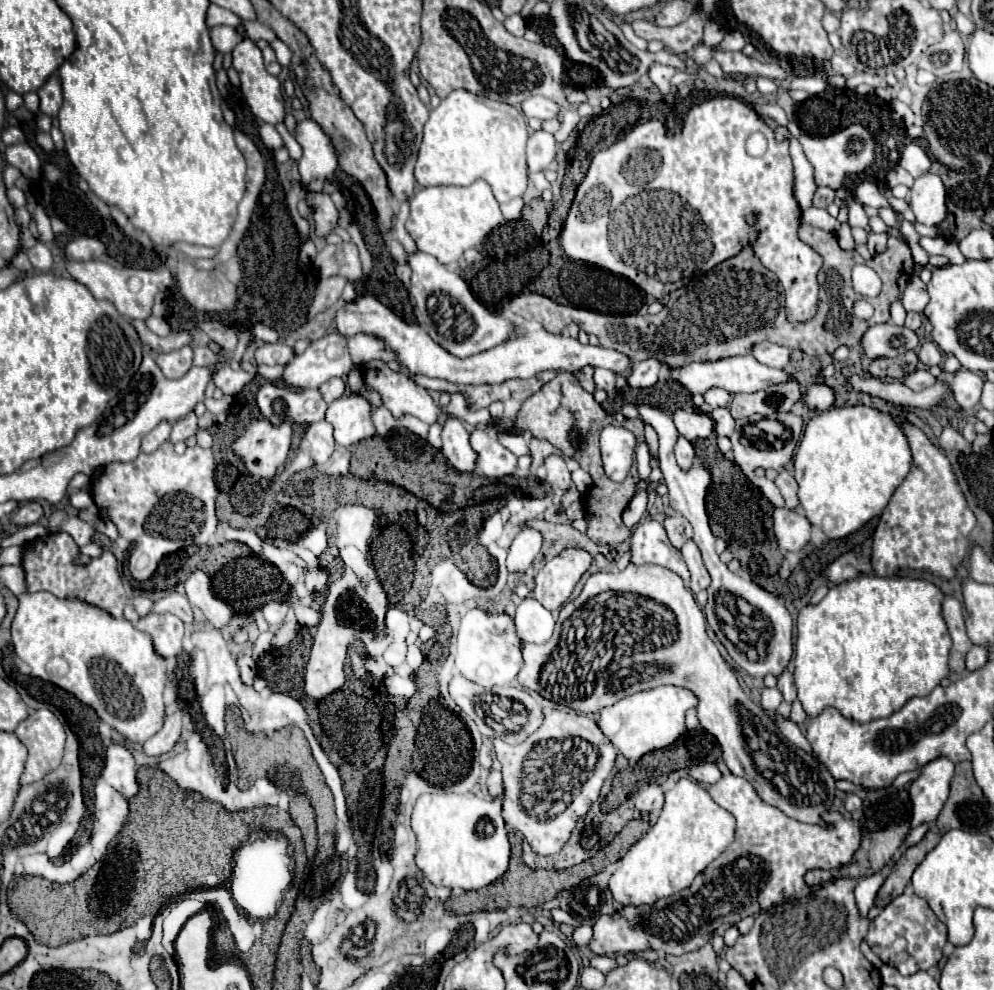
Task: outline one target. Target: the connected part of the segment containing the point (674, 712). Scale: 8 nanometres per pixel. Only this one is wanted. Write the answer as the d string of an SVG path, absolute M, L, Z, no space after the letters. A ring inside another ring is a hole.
M658 686L654 690L630 694L610 706L604 706L596 714L596 724L606 738L630 760L638 762L644 754L652 750L660 750L678 740L682 732L686 732L684 714L688 708L696 706L696 696L686 688L678 686Z

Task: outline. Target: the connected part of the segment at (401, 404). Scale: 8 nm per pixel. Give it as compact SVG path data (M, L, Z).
M366 362L366 364L362 364L362 374L364 374L364 380L366 380L374 390L378 390L378 392L382 394L384 406L394 414L394 418L400 418L400 416L404 416L404 414L408 412L408 414L418 416L420 420L432 425L438 421L441 414L445 414L446 416L462 418L462 420L470 422L472 426L480 426L480 424L486 424L486 422L490 420L488 414L470 414L468 408L466 408L466 396L460 394L460 392L452 394L452 400L450 400L448 406L437 407L431 403L432 398L429 397L425 388L422 388L422 386L416 386L414 382L410 382L410 378L408 378L406 374L390 370L384 362Z

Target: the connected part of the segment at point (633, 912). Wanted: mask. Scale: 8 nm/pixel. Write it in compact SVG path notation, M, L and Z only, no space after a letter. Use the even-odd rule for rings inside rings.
M722 776L716 784L708 788L708 794L716 804L728 810L736 818L736 838L734 842L702 872L694 878L692 886L656 902L654 906L624 906L620 912L612 916L600 916L594 924L594 936L588 948L600 956L614 956L626 952L640 952L640 950L662 950L666 954L686 954L700 946L704 946L714 932L724 934L724 930L744 916L752 916L760 910L766 910L778 902L794 898L802 890L804 874L812 868L838 868L850 858L854 858L856 850L860 848L860 824L858 820L846 820L838 812L826 812L826 826L802 824L794 818L788 818L782 810L766 804L754 790L754 786L742 776Z

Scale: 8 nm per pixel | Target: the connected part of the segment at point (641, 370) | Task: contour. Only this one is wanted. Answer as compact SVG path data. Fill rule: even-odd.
M646 358L634 364L634 374L630 374L628 384L634 388L648 388L658 382L658 374L662 370L662 362L658 358Z

